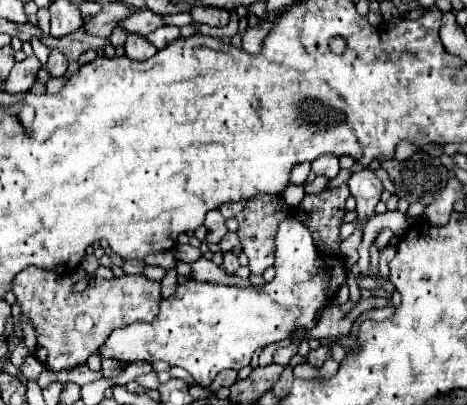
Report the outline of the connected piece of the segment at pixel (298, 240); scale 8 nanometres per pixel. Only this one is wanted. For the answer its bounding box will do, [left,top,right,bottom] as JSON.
[100,220,346,388]

